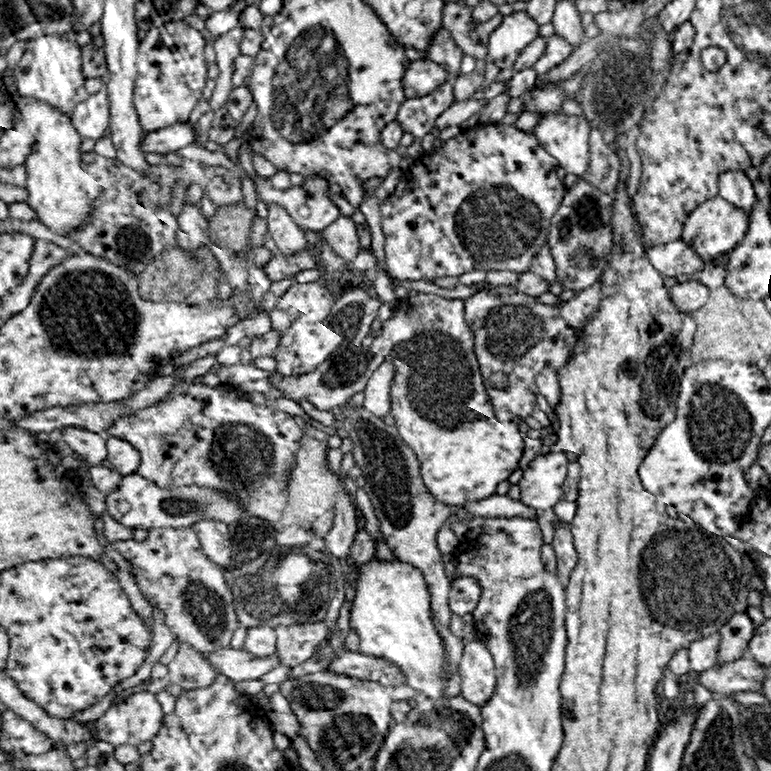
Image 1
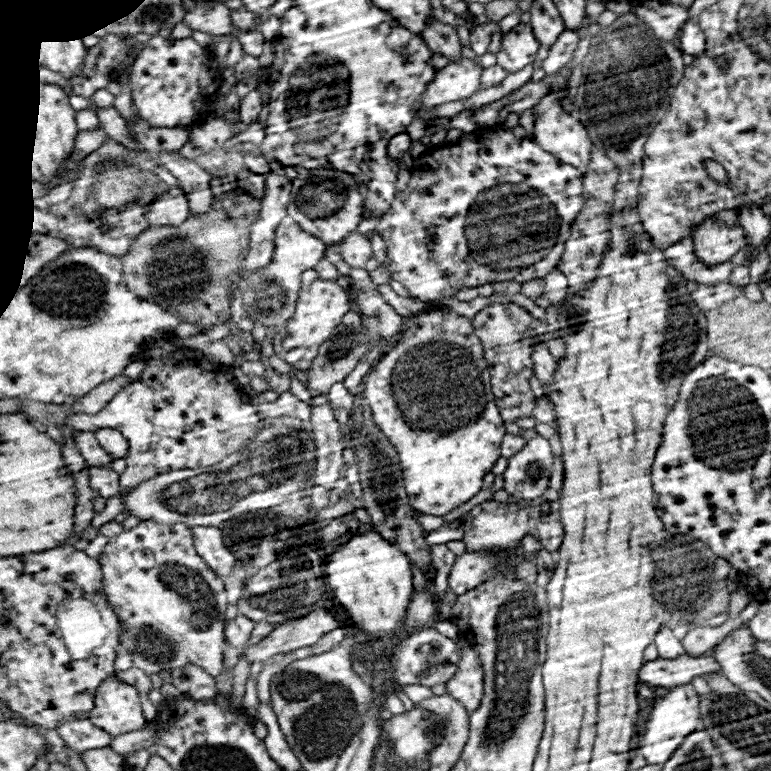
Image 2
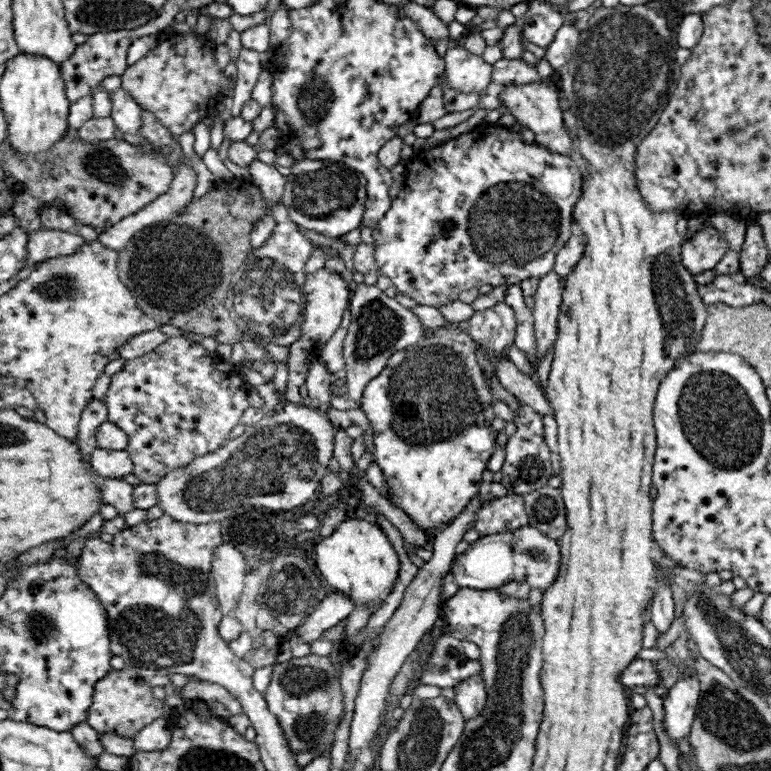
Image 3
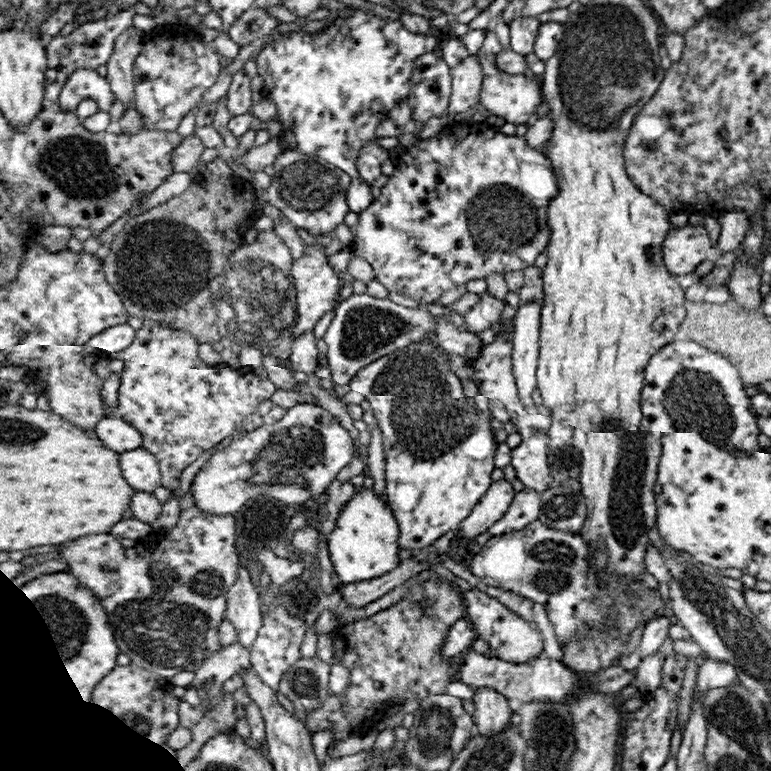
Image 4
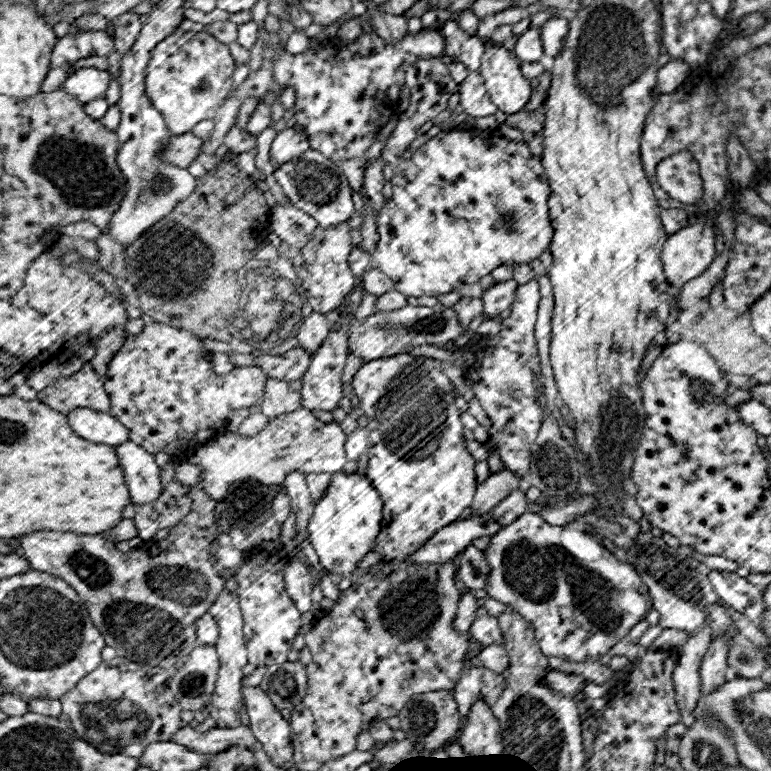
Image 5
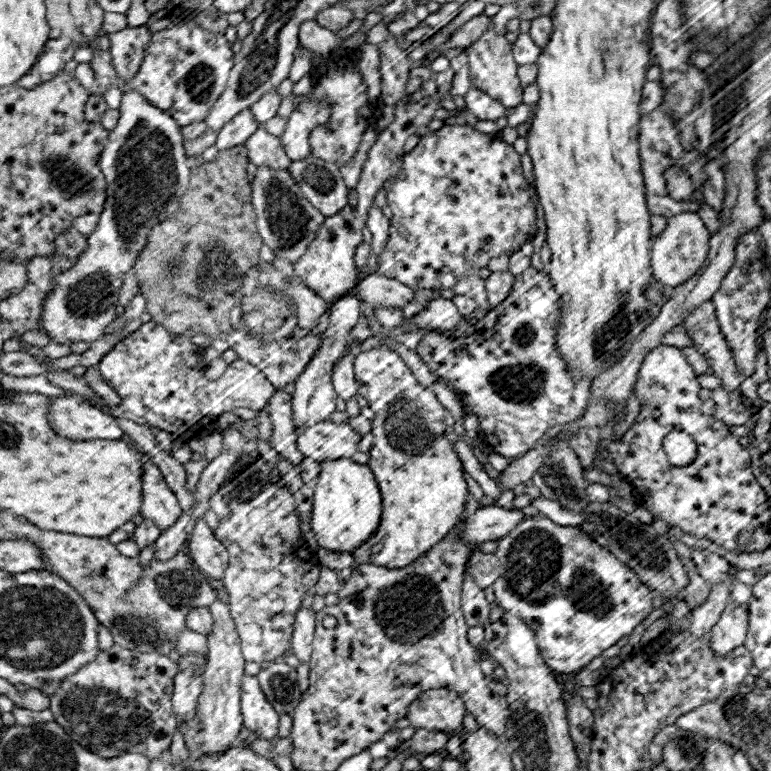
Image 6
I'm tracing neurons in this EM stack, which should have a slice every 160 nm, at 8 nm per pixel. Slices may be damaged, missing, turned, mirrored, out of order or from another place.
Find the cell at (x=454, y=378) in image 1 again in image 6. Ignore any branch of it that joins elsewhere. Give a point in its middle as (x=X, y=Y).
(x=425, y=494)

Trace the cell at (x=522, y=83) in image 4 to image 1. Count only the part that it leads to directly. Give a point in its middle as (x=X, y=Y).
(x=564, y=135)

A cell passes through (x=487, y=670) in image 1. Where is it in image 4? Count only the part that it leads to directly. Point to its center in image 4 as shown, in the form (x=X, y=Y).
(x=493, y=713)

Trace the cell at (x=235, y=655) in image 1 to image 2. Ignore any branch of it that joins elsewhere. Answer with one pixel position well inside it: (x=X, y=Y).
(x=296, y=635)

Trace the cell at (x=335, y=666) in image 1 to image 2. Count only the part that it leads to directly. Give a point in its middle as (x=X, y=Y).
(x=427, y=658)

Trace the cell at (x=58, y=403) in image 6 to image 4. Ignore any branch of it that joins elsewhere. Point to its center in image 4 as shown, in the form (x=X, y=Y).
(x=116, y=433)

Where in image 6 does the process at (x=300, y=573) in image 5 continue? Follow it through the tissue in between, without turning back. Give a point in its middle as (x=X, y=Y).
(x=305, y=627)

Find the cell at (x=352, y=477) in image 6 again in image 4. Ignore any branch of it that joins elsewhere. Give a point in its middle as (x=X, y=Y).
(x=365, y=546)

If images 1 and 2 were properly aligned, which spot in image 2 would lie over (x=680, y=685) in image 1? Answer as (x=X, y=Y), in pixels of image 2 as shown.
(x=668, y=678)

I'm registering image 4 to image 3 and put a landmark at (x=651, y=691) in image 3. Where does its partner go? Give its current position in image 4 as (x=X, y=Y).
(x=663, y=692)

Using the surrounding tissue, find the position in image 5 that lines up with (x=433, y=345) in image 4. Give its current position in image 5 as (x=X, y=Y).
(x=445, y=346)

